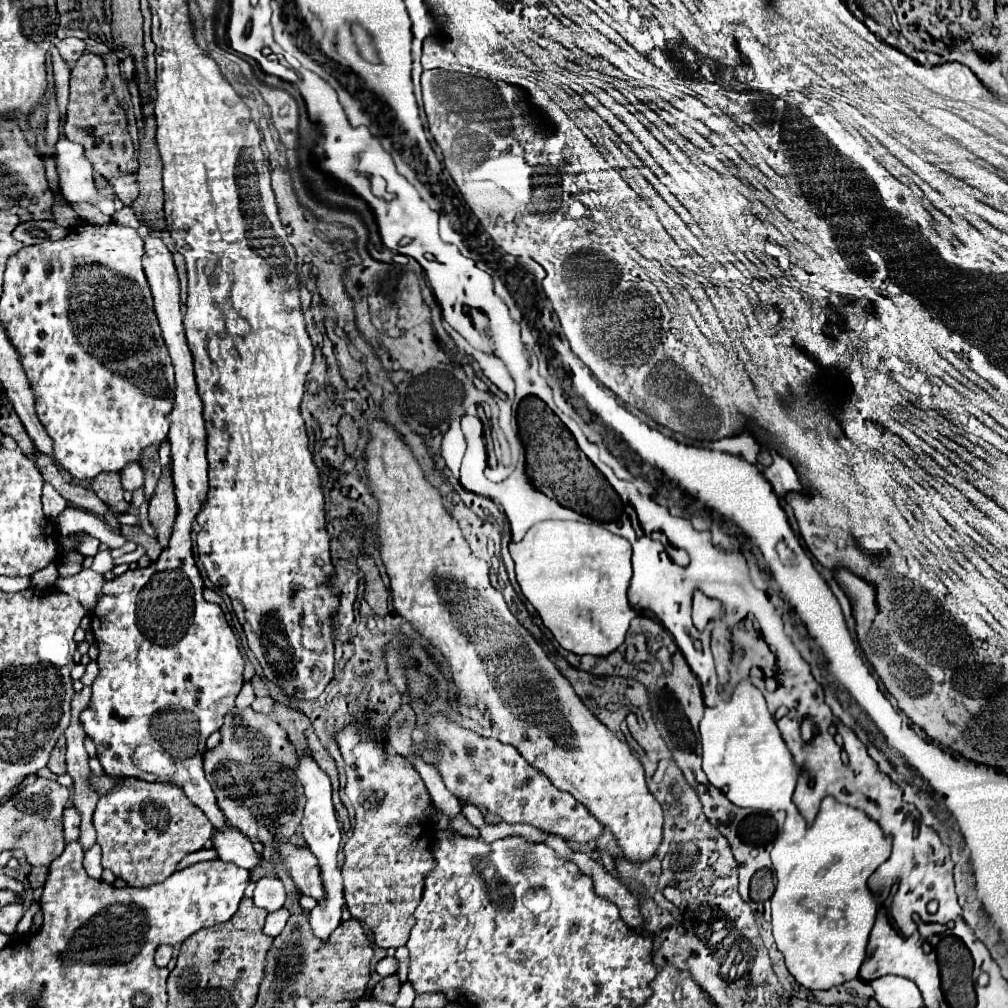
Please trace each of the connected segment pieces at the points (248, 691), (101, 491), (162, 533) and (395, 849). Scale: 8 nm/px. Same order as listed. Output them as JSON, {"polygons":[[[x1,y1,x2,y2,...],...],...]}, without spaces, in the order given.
{"polygons":[[[246,682,244,686,242,686,242,690,240,690,240,694,238,694,238,698,236,698,236,706,238,708,248,708,252,702,254,702,254,692,252,692,252,686,250,686,250,682]],[[100,474,98,478,92,480,92,490,114,514,128,512,128,504,124,500,124,490,120,486,120,474]],[[162,474,156,494,150,500,150,524,156,530,156,540,162,548,168,546,172,526,176,520,176,496,174,496,174,484,170,474]],[[352,724,336,732,336,740,340,744,340,754,346,762,346,794,356,810,356,828,350,832,350,838,344,846,346,858,342,864,346,906,352,912,352,918,368,926,376,946,400,948,408,942,410,930,416,922,414,910,422,900,424,878,434,866,430,846,436,830,426,816,426,808,432,800,420,774,412,768,412,764,398,754,388,754,388,750,374,740,370,730,362,730,360,726]]]}

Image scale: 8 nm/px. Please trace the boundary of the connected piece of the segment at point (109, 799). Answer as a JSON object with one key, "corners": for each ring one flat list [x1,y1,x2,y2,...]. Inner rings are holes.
{"corners":[[128,778,112,794,100,796,94,812,94,828,102,848,102,866,126,880,128,886,164,882,176,872,178,862,186,854,204,848,214,830,204,812,178,786,150,784,136,778]]}

